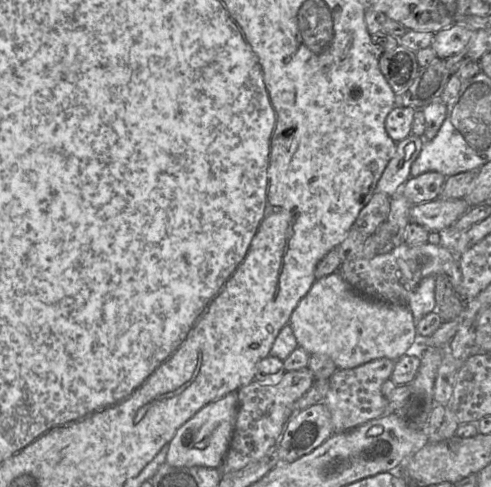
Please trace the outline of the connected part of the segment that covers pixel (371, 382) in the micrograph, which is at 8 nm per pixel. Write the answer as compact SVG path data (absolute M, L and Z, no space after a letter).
M379 358L349 369L337 369L329 378L329 389L323 400L331 414L333 434L342 433L363 425L384 415L386 398L382 395L383 383L393 372L396 361L389 358Z

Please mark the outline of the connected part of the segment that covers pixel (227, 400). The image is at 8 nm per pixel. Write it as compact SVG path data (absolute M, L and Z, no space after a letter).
M230 392L201 408L178 428L168 443L165 463L177 468L202 466L220 469L233 435L237 411L236 392Z

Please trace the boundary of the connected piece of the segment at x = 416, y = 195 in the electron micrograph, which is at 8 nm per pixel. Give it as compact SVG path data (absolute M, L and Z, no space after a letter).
M425 172L416 177L410 177L402 186L402 193L412 205L429 202L440 197L446 181L439 172Z

